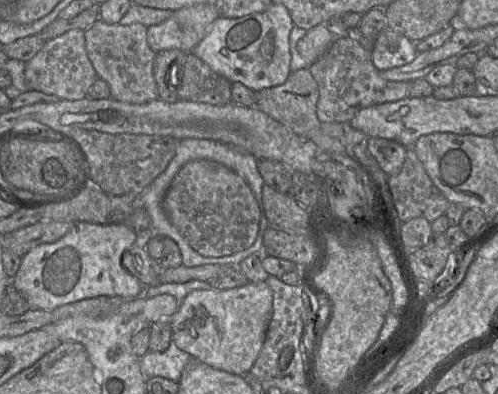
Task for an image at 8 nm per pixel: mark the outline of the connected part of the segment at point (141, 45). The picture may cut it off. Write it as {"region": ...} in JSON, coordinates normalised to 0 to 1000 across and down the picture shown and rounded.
{"region":[[[199,48],[169,81],[177,147],[197,195],[217,211],[225,251],[261,264],[289,264],[319,249],[307,188],[313,132],[297,114],[291,63],[217,61]]]}

